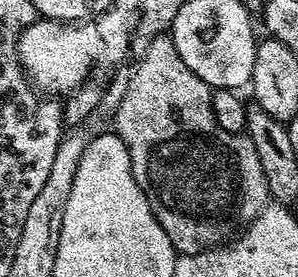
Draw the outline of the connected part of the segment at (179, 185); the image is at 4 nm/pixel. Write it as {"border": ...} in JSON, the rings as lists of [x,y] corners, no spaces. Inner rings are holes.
{"border":[[[163,35],[145,42],[143,49],[146,50],[143,51],[142,58],[139,59],[138,66],[134,69],[134,74],[125,78],[124,99],[120,99],[120,107],[114,112],[112,129],[124,143],[124,147],[128,147],[128,159],[132,163],[132,175],[136,179],[136,183],[140,183],[140,191],[144,191],[144,195],[152,207],[152,215],[156,215],[156,223],[160,223],[160,227],[164,227],[164,235],[168,235],[168,239],[172,239],[172,247],[175,253],[179,255],[203,253],[206,249],[227,244],[239,230],[249,226],[250,222],[258,218],[259,213],[266,208],[271,200],[268,183],[264,179],[264,171],[260,167],[256,147],[252,147],[252,139],[247,137],[245,132],[229,133],[224,131],[220,127],[220,123],[216,123],[216,115],[212,111],[212,103],[210,102],[212,90],[209,85],[204,83],[204,79],[200,79],[200,75],[196,75],[188,67],[188,63],[184,63],[184,59],[180,59],[180,51],[176,51],[173,36]]]}

